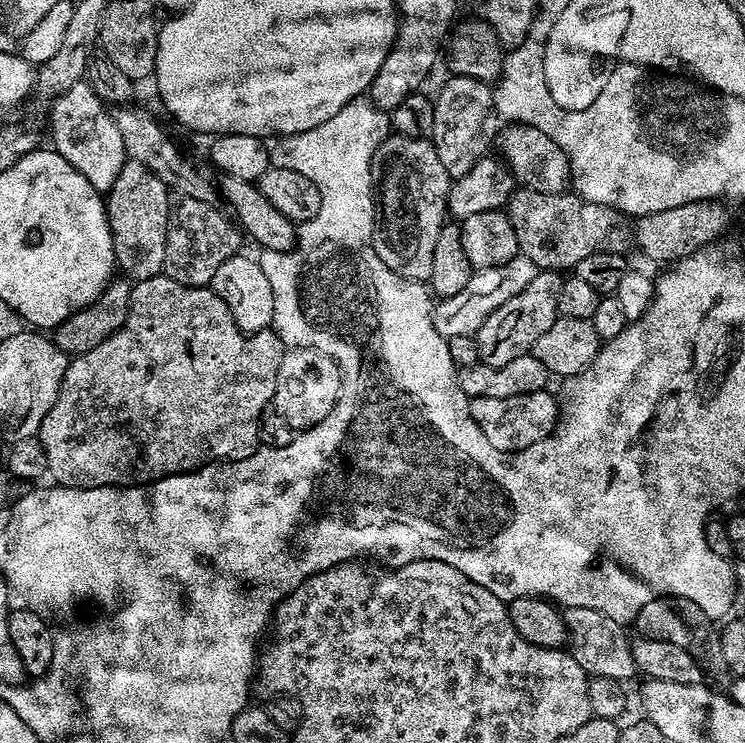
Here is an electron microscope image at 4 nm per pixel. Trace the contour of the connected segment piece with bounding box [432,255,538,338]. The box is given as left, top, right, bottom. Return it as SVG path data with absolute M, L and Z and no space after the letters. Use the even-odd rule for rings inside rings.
M521 255L510 258L510 262L506 262L502 266L473 271L470 282L466 282L463 290L458 290L458 294L453 296L443 297L435 305L432 321L438 334L442 334L446 338L454 335L475 337L482 322L486 322L486 318L490 318L490 314L494 314L494 310L498 310L498 306L502 306L502 302L510 302L510 298L514 298L514 294L522 294L522 290L526 290L526 286L530 286L530 281L534 279L537 271L534 262L530 262L530 258Z

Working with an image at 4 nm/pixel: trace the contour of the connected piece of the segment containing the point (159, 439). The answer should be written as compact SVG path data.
M163 274L154 278L138 280L132 284L130 294L130 310L126 314L126 322L106 342L98 342L94 350L86 350L86 354L73 356L69 359L68 369L62 378L62 386L58 390L58 398L54 406L50 406L50 414L42 418L42 426L38 439L42 442L42 450L46 450L47 475L53 476L55 483L62 488L134 488L146 484L153 484L167 476L177 476L179 472L194 472L203 468L205 464L213 462L227 462L241 460L254 454L261 447L260 415L269 411L274 390L278 382L278 366L282 366L282 358L286 345L280 340L280 335L271 327L261 332L253 332L247 336L236 325L234 314L218 298L218 294L211 287L195 288L174 282L174 278Z

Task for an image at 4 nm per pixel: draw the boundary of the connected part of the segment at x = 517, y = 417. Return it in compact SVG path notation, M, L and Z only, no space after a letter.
M551 391L531 392L530 394L514 394L514 398L486 398L475 396L469 401L471 417L478 424L478 430L486 434L490 446L498 446L503 452L526 450L526 446L534 446L534 442L542 442L556 428L556 422L562 415L561 405L551 396Z

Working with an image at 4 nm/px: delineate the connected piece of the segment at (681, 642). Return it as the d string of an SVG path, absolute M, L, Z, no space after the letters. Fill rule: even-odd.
M659 596L654 602L646 602L642 610L638 610L634 621L639 635L646 640L661 640L670 642L670 646L678 646L686 650L694 662L703 666L705 673L728 672L726 654L722 654L722 642L717 625L706 614L702 614L699 606L694 606L690 598L678 598L677 596Z

